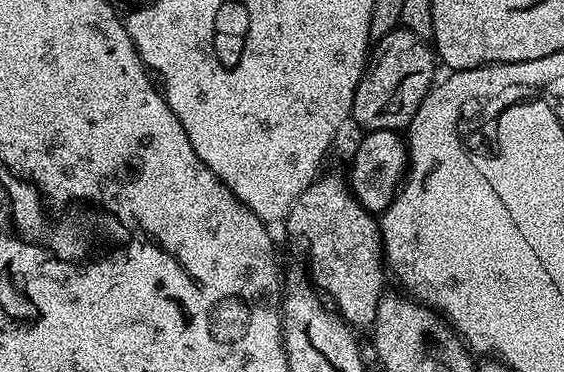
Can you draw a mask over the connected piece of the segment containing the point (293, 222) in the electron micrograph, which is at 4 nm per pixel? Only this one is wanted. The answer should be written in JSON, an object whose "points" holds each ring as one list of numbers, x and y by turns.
{"points":[[318,176,303,191,303,195,295,199,289,214,283,218,284,225,309,256,308,276,312,284,332,302,346,325,368,330,386,292,387,266,380,224,374,214,368,213,359,204,353,190,349,188,348,180,344,176]]}

